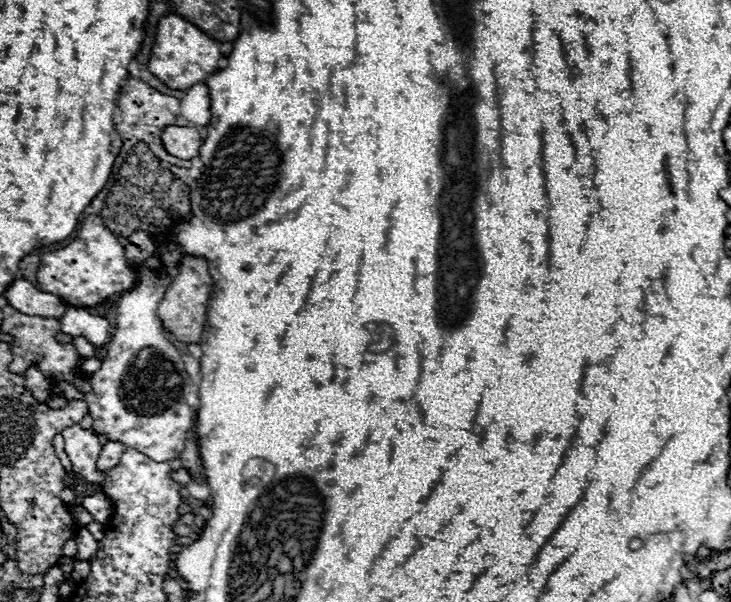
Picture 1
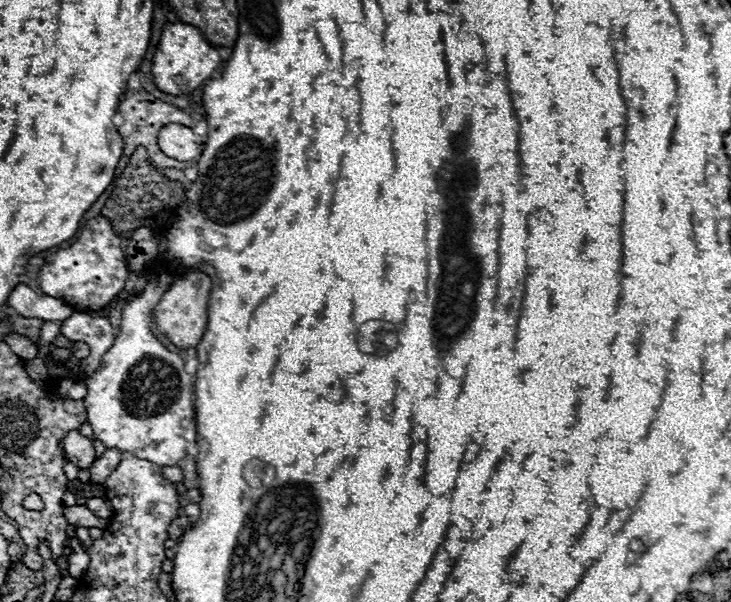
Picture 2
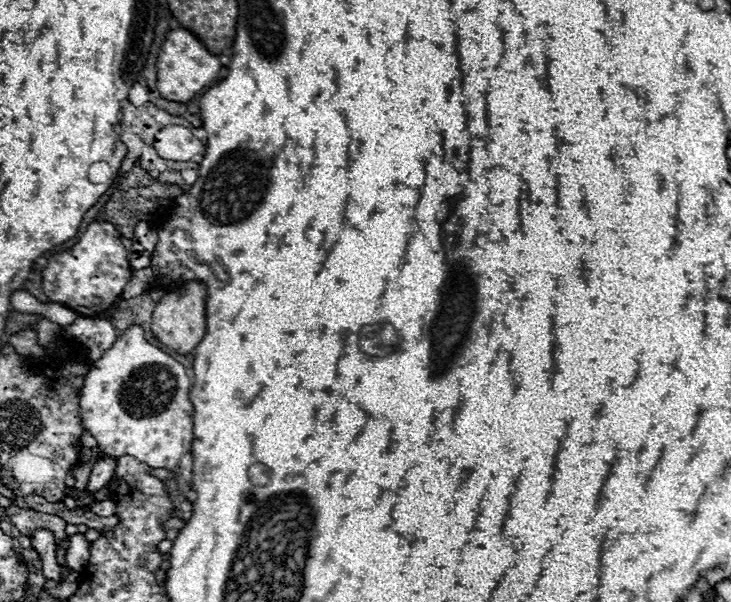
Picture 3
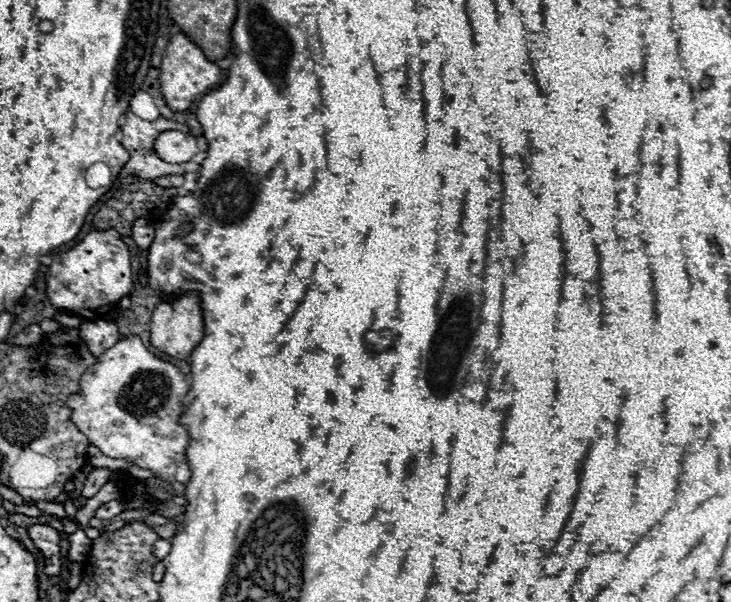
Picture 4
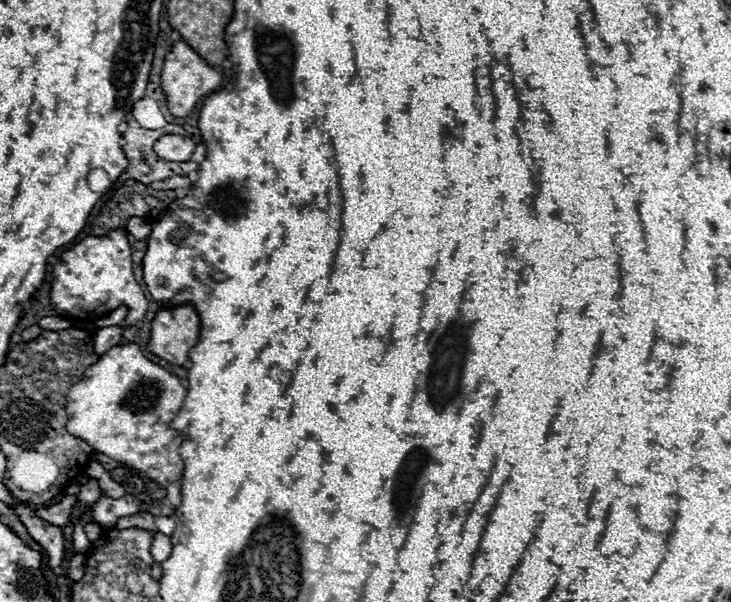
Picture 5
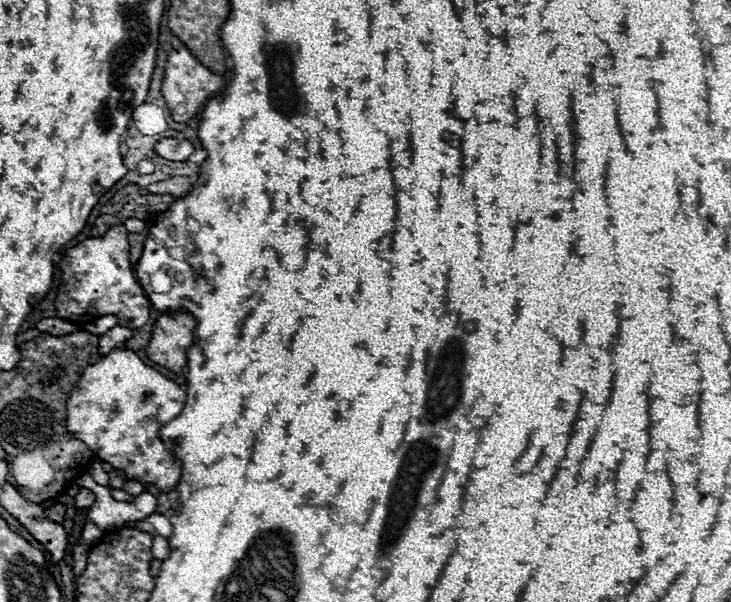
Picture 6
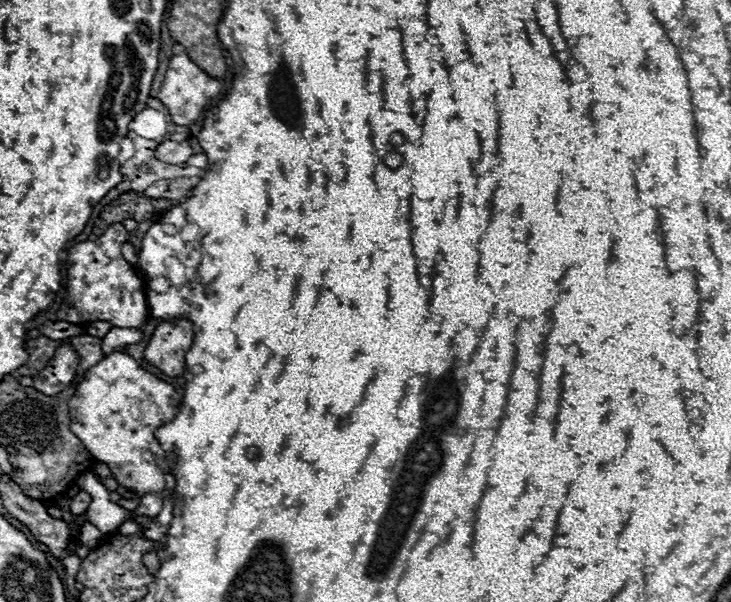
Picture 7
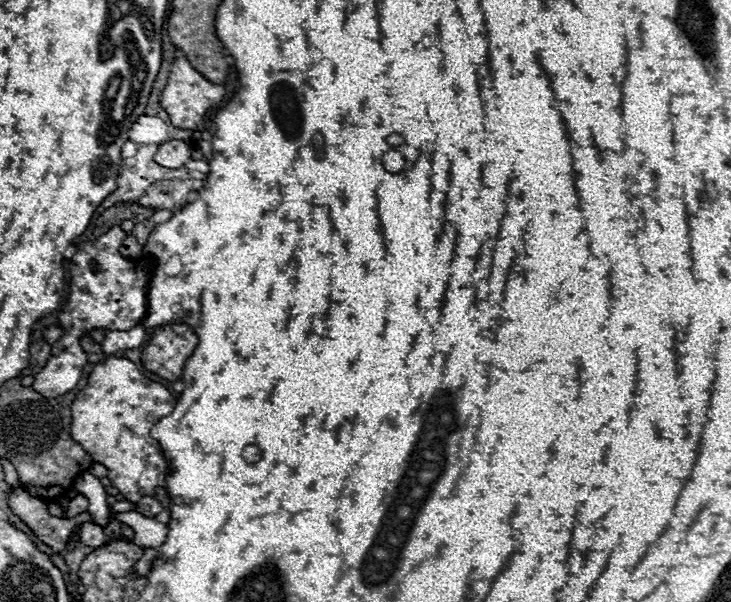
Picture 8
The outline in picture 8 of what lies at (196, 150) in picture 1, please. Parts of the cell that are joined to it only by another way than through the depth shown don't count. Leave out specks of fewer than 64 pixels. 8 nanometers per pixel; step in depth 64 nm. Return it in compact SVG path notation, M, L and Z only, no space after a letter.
M170 140L160 144L154 160L166 168L180 168L190 160L190 146L184 140Z

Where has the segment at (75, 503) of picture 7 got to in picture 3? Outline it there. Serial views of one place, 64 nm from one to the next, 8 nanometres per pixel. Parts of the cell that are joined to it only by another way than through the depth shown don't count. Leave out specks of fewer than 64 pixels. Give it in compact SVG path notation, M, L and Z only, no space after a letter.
M104 454L102 460L98 460L94 466L92 466L92 474L88 478L88 488L90 492L96 492L100 488L104 488L108 484L108 480L112 480L112 472L116 470L116 458L114 456L108 456Z

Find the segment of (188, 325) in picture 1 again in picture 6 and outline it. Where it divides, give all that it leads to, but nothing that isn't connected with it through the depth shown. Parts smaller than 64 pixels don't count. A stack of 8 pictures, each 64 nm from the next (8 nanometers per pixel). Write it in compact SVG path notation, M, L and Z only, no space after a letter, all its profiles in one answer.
M188 312L160 314L154 322L146 356L156 364L180 372L186 366L186 350L194 342L196 318Z

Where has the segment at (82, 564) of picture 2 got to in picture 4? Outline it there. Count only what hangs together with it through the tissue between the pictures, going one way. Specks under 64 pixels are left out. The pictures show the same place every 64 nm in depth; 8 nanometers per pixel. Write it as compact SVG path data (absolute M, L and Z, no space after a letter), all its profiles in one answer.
M78 528L74 534L68 536L68 542L70 542L68 560L70 560L70 562L84 562L84 560L88 558L88 552L90 552L92 540L84 534L82 528Z

